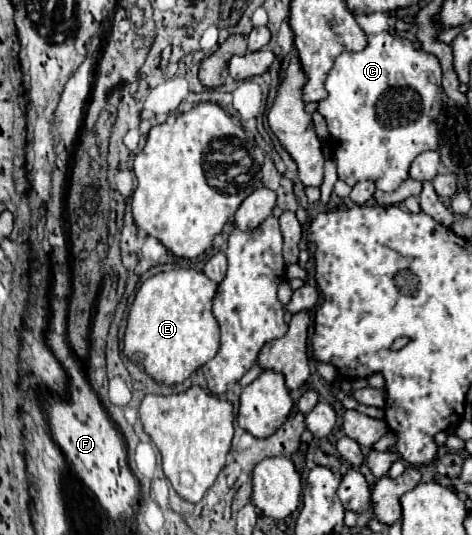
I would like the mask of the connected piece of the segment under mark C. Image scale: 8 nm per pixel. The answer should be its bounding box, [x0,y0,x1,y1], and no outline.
[318,32,448,192]

